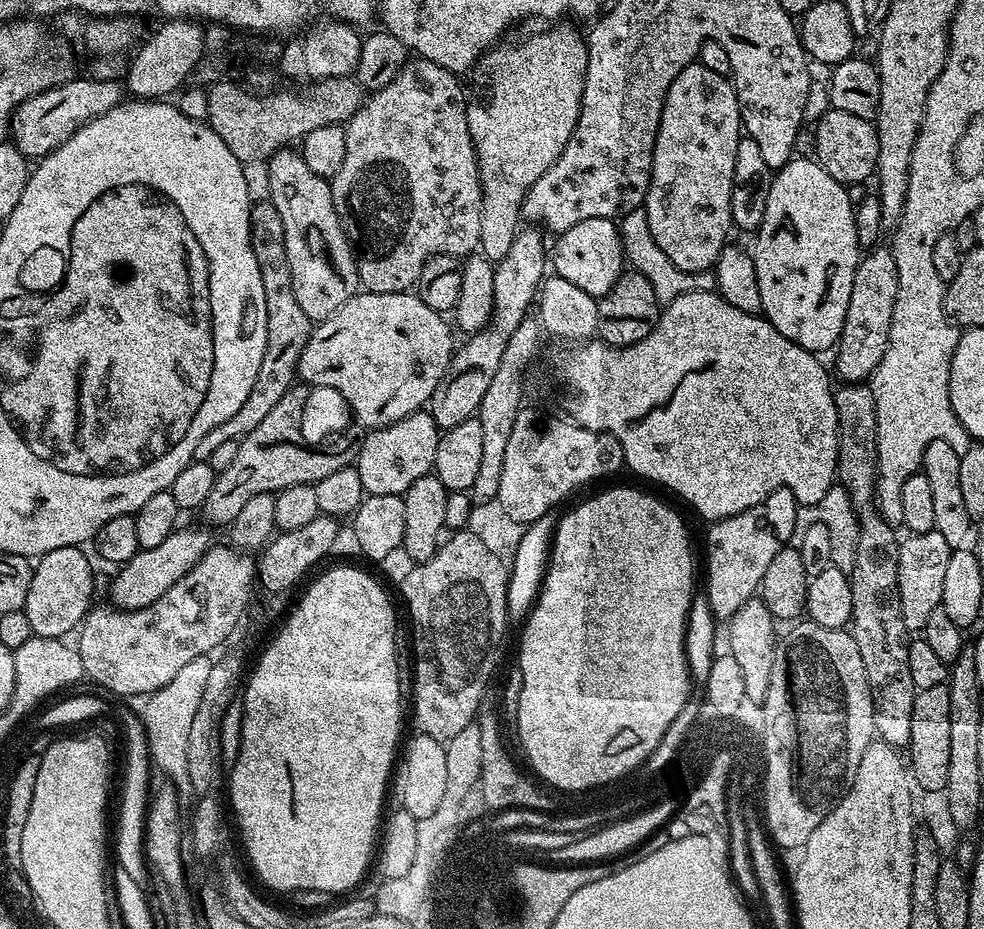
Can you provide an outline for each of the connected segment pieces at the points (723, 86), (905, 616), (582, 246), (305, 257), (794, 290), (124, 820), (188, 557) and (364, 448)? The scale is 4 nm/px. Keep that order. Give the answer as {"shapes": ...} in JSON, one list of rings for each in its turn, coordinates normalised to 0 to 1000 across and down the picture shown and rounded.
{"shapes":[[[[709,67],[698,69],[685,84],[673,114],[669,149],[663,167],[663,191],[652,221],[661,252],[673,265],[673,273],[697,293],[717,293],[727,285],[732,271],[741,262],[740,249],[746,242],[743,228],[744,205],[747,199],[747,166],[754,147],[752,111],[741,83],[726,80]]],[[[950,571],[941,575],[932,573],[915,581],[913,596],[913,644],[917,652],[917,670],[925,682],[938,681],[941,668],[949,657],[956,654],[957,631],[961,623],[961,609],[965,606],[967,590]]],[[[596,235],[587,243],[568,251],[564,255],[565,272],[560,272],[559,284],[564,296],[583,304],[596,316],[604,320],[615,319],[626,307],[636,288],[634,266],[630,259],[630,247],[625,236]]],[[[296,158],[273,168],[270,178],[273,187],[272,214],[283,226],[291,247],[291,278],[295,282],[295,299],[299,321],[307,329],[307,338],[318,347],[335,342],[367,309],[362,290],[360,264],[350,250],[339,222],[337,199],[306,170]]],[[[806,170],[802,172],[798,181],[792,182],[786,188],[782,213],[778,216],[777,234],[774,235],[774,241],[771,249],[767,251],[766,257],[768,257],[768,267],[766,266],[764,271],[764,281],[768,287],[768,298],[770,299],[770,316],[774,316],[776,343],[782,344],[787,351],[787,355],[791,355],[791,360],[803,364],[803,368],[815,372],[820,379],[837,381],[840,375],[842,377],[849,376],[853,371],[856,351],[860,347],[860,329],[864,329],[864,308],[868,308],[870,287],[874,285],[876,279],[876,268],[870,251],[870,225],[864,217],[861,201],[852,197],[848,192],[843,192],[841,184],[828,171],[812,172],[812,170]]],[[[126,766],[122,771],[122,779],[126,783],[126,792],[130,795],[130,815],[126,818],[126,854],[122,857],[122,884],[118,887],[118,926],[124,936],[128,936],[136,949],[149,953],[152,947],[152,935],[146,919],[146,881],[150,877],[150,795],[146,789],[146,777],[141,770]]],[[[182,567],[174,573],[169,583],[165,583],[165,588],[140,593],[136,601],[132,601],[132,605],[121,608],[122,620],[114,624],[113,653],[124,659],[135,659],[148,652],[157,652],[157,648],[161,648],[161,644],[165,644],[165,639],[169,639],[169,635],[173,635],[173,631],[177,631],[177,626],[181,626],[181,622],[190,618],[202,605],[205,596],[211,594],[212,569],[207,568]]],[[[434,441],[417,446],[391,461],[379,461],[373,468],[374,470],[364,478],[360,502],[364,506],[364,515],[368,515],[370,529],[375,534],[410,534],[417,523],[421,523],[421,519],[425,519],[425,515],[436,511],[443,503],[445,476],[449,465]]]]}

